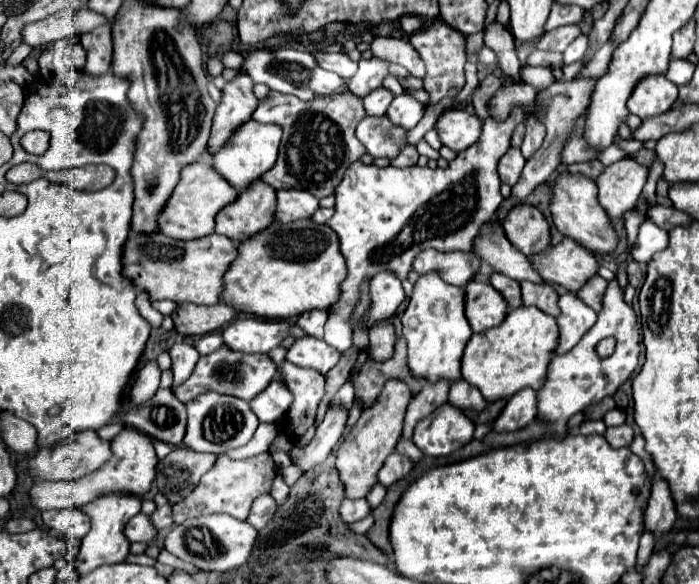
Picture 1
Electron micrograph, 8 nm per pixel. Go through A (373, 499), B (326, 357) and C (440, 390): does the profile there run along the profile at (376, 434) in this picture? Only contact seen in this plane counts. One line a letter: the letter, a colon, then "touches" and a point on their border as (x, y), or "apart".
A: touches (371, 489)
B: apart
C: touches (404, 417)

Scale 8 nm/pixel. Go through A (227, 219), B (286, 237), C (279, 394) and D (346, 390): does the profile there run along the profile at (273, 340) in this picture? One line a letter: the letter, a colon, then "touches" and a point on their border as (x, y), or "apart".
A: apart
B: touches (267, 318)
C: apart
D: apart

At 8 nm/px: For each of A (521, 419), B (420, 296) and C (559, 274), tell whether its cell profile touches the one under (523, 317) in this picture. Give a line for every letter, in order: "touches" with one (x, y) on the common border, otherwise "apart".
A: touches (521, 389)
B: touches (462, 354)
C: apart

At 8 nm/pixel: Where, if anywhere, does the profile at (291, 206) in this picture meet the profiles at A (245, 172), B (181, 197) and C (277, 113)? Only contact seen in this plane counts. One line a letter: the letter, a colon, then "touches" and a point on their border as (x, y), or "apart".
A: apart
B: apart
C: touches (302, 189)

